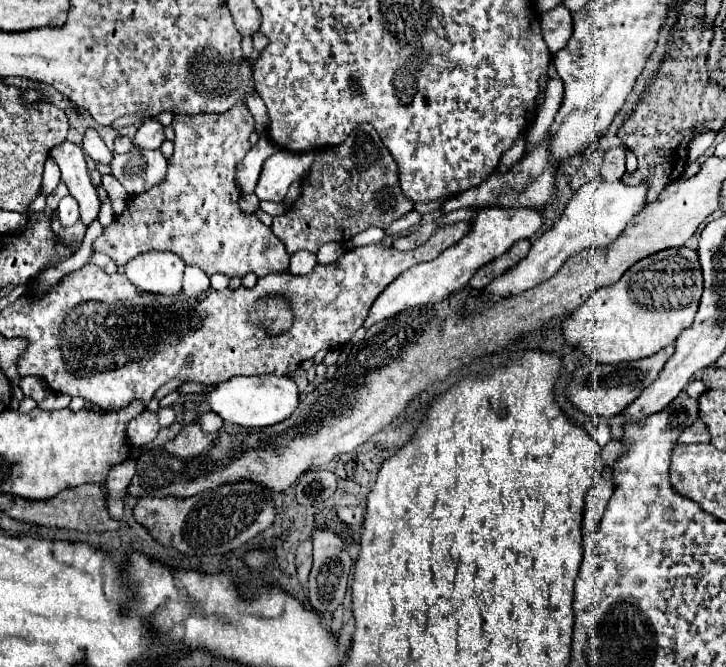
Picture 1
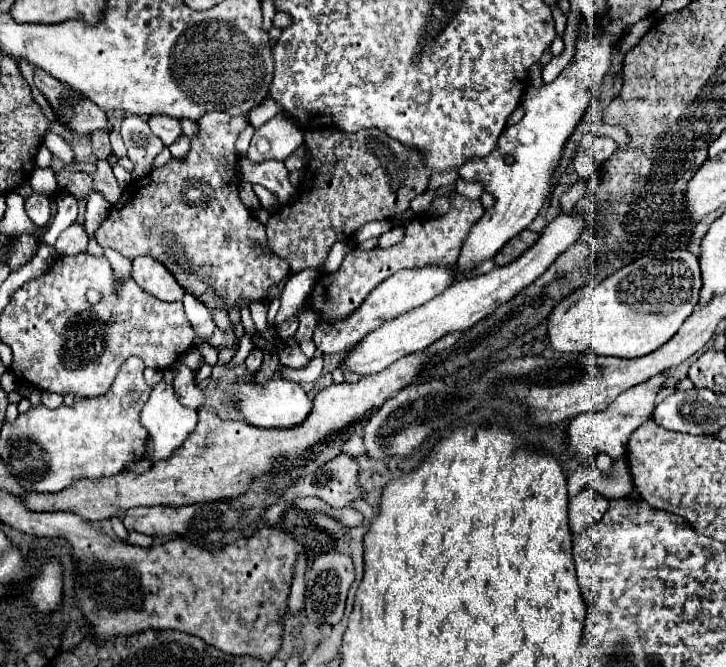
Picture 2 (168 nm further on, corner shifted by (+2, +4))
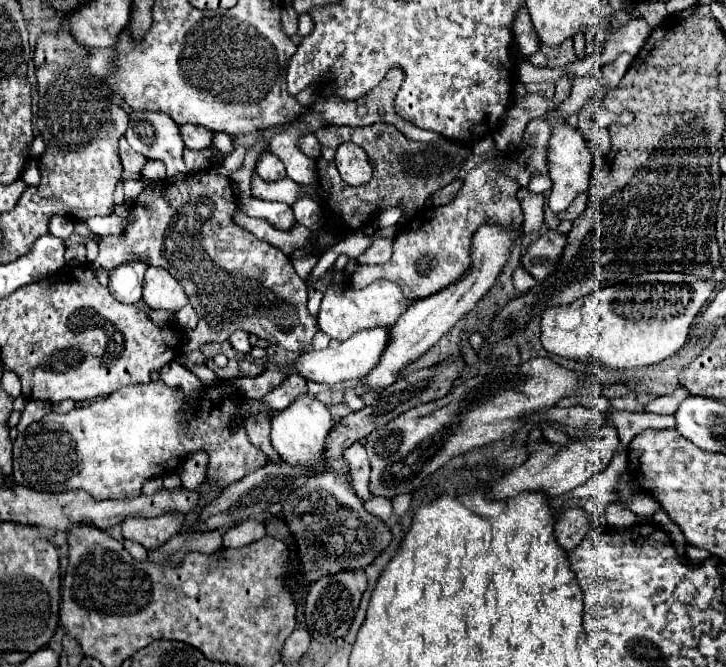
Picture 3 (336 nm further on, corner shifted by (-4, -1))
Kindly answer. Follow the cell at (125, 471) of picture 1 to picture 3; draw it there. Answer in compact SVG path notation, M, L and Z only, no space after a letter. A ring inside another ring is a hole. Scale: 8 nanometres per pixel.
M123 540L123 546L125 546L125 550L127 550L133 558L137 558L137 560L147 560L147 550L145 550L141 544L137 544L137 542L133 542L133 540Z

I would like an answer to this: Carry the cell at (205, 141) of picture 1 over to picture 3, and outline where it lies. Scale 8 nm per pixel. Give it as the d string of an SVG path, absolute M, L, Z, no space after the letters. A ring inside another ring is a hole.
M211 164L209 168L205 168L205 170L201 170L201 172L187 174L183 180L171 180L171 182L167 182L165 188L159 190L159 192L155 192L155 190L151 190L151 188L145 190L145 192L141 192L139 198L137 198L137 202L131 206L131 210L133 210L133 214L135 214L135 220L129 222L127 228L125 228L119 236L103 236L103 238L99 240L99 256L93 260L93 268L111 270L111 268L115 268L115 266L119 266L119 264L123 264L123 262L141 260L141 262L145 262L147 266L161 266L161 268L165 268L171 276L175 276L175 278L179 280L179 284L183 286L183 290L185 290L185 294L187 294L187 298L189 298L189 304L195 308L195 312L197 312L197 316L199 316L197 328L195 328L193 332L187 332L187 334L185 334L185 352L197 350L197 348L201 348L201 344L225 342L235 330L253 332L253 334L257 334L259 338L265 338L265 340L269 340L269 342L277 342L279 346L283 346L283 348L289 350L289 352L301 352L301 350L311 342L313 334L315 334L319 328L317 328L315 318L307 312L307 286L305 286L305 282L295 274L295 268L293 268L293 262L291 262L289 256L285 256L279 248L271 246L269 242L263 242L263 240L255 238L249 230L241 228L241 226L235 222L235 212L239 210L239 198L237 198L235 190L233 190L231 180L229 180L227 176L219 176L213 164Z

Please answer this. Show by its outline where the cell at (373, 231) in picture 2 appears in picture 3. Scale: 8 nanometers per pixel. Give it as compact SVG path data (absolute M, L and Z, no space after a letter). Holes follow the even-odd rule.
M389 208L385 212L381 212L381 216L377 218L377 228L383 230L383 228L393 228L397 226L401 220L401 210L399 208Z

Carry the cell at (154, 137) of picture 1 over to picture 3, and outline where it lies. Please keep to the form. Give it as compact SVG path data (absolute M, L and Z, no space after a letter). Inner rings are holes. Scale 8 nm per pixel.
M181 124L179 130L181 130L183 144L187 148L191 148L191 150L209 148L209 144L211 144L211 132L207 128L199 128L199 126L193 126L193 124Z

